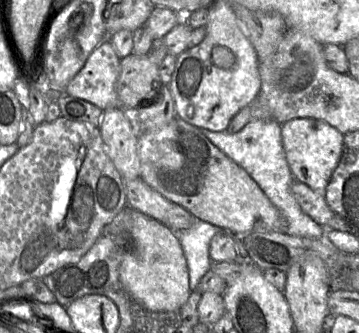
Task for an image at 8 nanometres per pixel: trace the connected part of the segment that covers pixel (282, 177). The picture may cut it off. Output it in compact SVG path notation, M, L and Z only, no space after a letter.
M273 119L252 120L236 133L229 133L227 130L211 131L208 129L201 129L201 132L224 154L241 166L258 184L271 203L281 213L285 221L284 233L290 236L308 238L320 238L324 235L326 229L301 210L291 192L294 177L285 158L281 124Z

